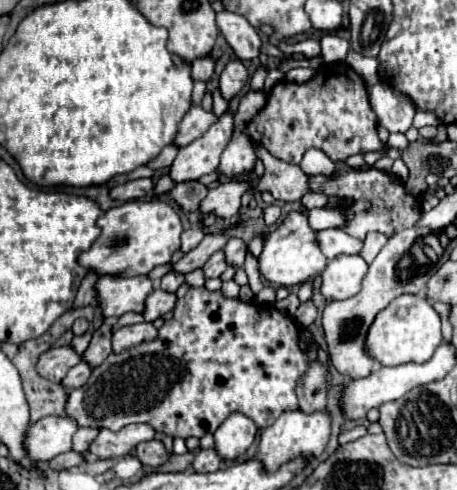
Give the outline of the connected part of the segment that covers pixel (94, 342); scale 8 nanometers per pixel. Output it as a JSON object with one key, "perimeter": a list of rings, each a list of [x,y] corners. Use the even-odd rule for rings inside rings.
{"perimeter":[[[103,323],[99,329],[93,331],[91,343],[85,349],[85,353],[81,355],[81,359],[89,365],[89,367],[99,367],[111,353],[111,335],[113,335],[113,325],[111,323]]]}

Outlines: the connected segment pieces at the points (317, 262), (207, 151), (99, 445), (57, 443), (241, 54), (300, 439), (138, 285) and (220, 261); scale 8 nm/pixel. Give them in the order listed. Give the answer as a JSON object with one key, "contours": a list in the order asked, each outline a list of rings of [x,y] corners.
{"contours":[[[[289,213],[289,217],[283,221],[283,225],[271,233],[263,245],[261,255],[257,257],[259,263],[259,273],[273,285],[283,285],[283,287],[293,287],[297,283],[303,283],[307,277],[321,273],[327,265],[325,255],[321,255],[317,241],[315,241],[315,231],[307,223],[305,213]]],[[[223,113],[209,127],[209,131],[203,137],[199,137],[191,145],[179,149],[175,161],[169,169],[171,179],[175,183],[195,181],[195,179],[211,173],[211,171],[217,171],[219,157],[233,135],[231,131],[233,131],[233,115]]],[[[147,423],[129,425],[129,427],[123,427],[121,431],[99,429],[99,435],[89,445],[89,453],[93,453],[99,459],[123,457],[123,455],[129,455],[137,447],[137,443],[149,441],[153,437],[155,437],[155,431]]],[[[67,415],[39,419],[29,425],[23,437],[23,449],[33,461],[49,461],[71,449],[71,437],[75,431],[77,425]]],[[[223,9],[217,13],[217,27],[241,61],[259,57],[261,39],[243,15]]],[[[287,411],[271,427],[261,431],[257,459],[261,461],[263,469],[269,473],[277,471],[281,465],[285,465],[297,457],[311,461],[323,453],[329,437],[331,437],[331,419],[329,419],[327,411],[317,411],[313,415],[305,415],[303,411]]],[[[99,277],[95,283],[95,299],[103,311],[103,317],[121,317],[129,311],[143,311],[145,297],[153,291],[149,277]]],[[[217,251],[217,253],[213,253],[213,255],[209,257],[209,261],[205,263],[205,267],[203,267],[203,275],[205,275],[205,279],[219,277],[225,269],[227,269],[225,253],[223,253],[223,251]]]]}

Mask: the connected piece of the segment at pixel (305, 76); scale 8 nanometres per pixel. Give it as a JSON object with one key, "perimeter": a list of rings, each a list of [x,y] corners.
{"perimeter":[[[297,67],[297,69],[291,69],[285,77],[289,79],[289,81],[295,81],[295,83],[305,83],[305,81],[309,81],[311,77],[313,77],[313,69],[309,69],[309,67]]]}

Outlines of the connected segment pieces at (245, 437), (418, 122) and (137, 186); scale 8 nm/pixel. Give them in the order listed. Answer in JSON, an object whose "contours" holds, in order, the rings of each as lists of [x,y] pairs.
{"contours":[[[[233,413],[215,431],[215,451],[219,453],[221,459],[233,461],[247,451],[255,435],[257,435],[255,423],[241,413]]],[[[419,111],[413,121],[415,121],[413,127],[417,127],[417,129],[421,129],[425,125],[439,125],[439,119],[435,117],[435,113],[423,113],[423,111]]],[[[135,179],[135,181],[127,181],[125,185],[117,185],[109,191],[109,195],[113,199],[119,201],[133,201],[133,199],[143,199],[153,191],[153,181],[151,179]]]]}

